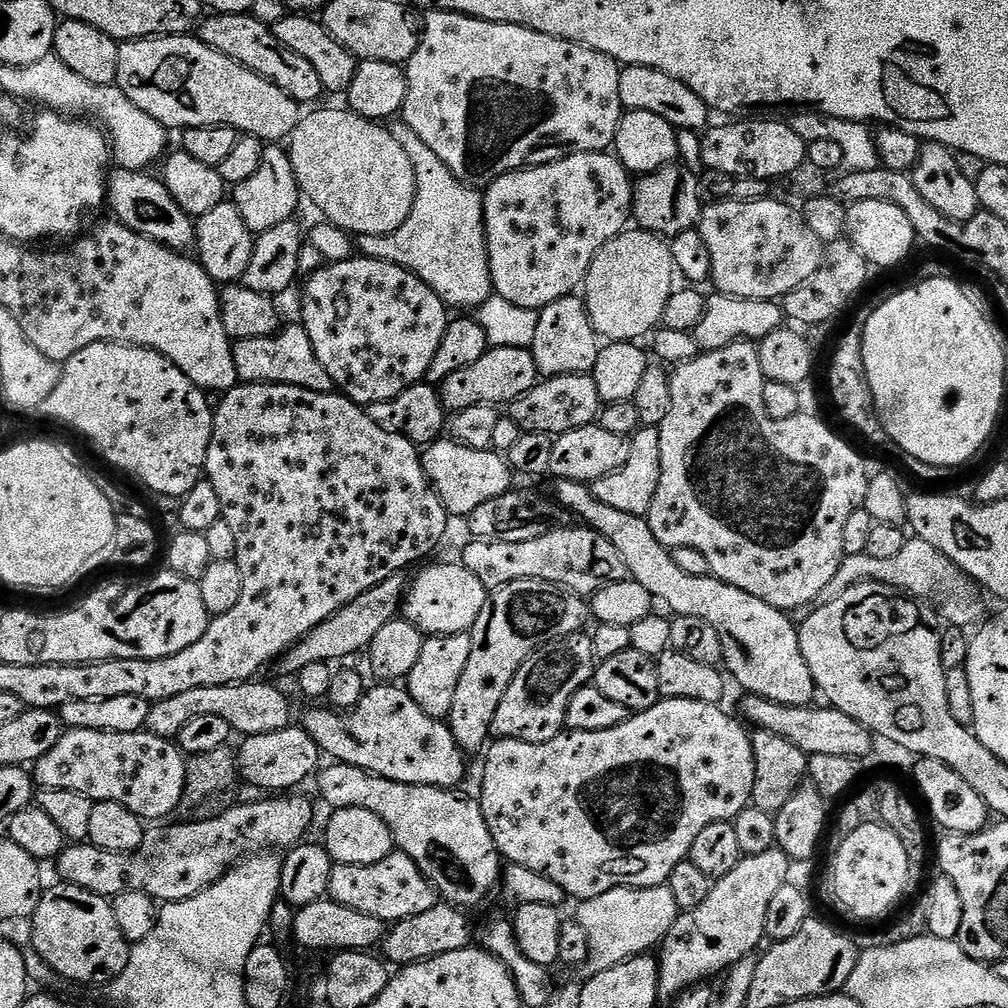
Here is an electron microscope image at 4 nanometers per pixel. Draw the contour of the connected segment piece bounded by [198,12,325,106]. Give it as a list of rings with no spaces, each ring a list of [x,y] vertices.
[[[218,12],[209,17],[209,20],[207,17],[198,28],[199,39],[203,40],[205,44],[226,54],[226,58],[246,65],[254,74],[265,76],[272,83],[277,84],[291,100],[295,100],[301,106],[312,104],[319,96],[325,95],[322,78],[318,78],[318,70],[314,70],[314,66],[310,66],[310,62],[306,62],[306,58],[294,54],[294,50],[290,50],[290,46],[278,42],[278,38],[273,34],[269,25],[258,22],[258,18],[254,18],[250,14]]]

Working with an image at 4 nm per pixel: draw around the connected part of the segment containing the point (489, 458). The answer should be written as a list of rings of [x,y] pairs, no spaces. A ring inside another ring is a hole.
[[[441,438],[427,445],[423,449],[422,459],[424,462],[424,475],[428,477],[428,483],[432,485],[434,491],[440,495],[440,501],[448,509],[449,517],[468,517],[471,512],[478,510],[482,502],[490,502],[490,498],[496,498],[506,492],[513,491],[514,473],[505,457],[495,450],[486,448],[467,448],[465,444],[460,444],[451,438]]]

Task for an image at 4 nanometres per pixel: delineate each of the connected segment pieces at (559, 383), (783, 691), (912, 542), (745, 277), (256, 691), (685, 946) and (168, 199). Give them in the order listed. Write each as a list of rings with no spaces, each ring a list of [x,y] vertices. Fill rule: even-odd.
[[[570,374],[541,379],[529,392],[507,405],[506,416],[518,422],[520,429],[525,432],[559,434],[593,423],[599,417],[601,407],[598,386],[594,386],[592,375]]]
[[[563,478],[553,480],[556,481],[552,484],[551,495],[556,503],[568,509],[575,517],[580,519],[581,516],[585,525],[610,541],[614,550],[618,550],[631,579],[646,586],[648,593],[669,608],[669,613],[706,618],[706,622],[718,630],[724,651],[723,667],[730,676],[732,671],[733,678],[745,688],[745,693],[765,696],[779,704],[799,708],[809,707],[815,701],[812,699],[818,696],[818,689],[810,674],[810,666],[806,666],[806,658],[802,658],[797,625],[792,625],[781,609],[713,575],[686,574],[686,570],[681,570],[678,562],[674,562],[671,551],[664,548],[658,538],[654,538],[654,530],[650,530],[645,517],[606,506],[606,502],[597,498],[585,481]]]
[[[919,538],[905,539],[902,550],[898,550],[894,558],[870,558],[868,552],[845,556],[834,578],[830,578],[830,582],[825,586],[823,595],[828,598],[837,596],[850,586],[861,584],[864,580],[889,584],[900,589],[901,592],[907,592],[913,598],[931,602],[938,612],[938,607],[940,607],[941,614],[948,619],[947,623],[954,628],[967,629],[968,624],[974,623],[984,612],[985,597],[982,595],[980,585],[970,579],[954,562],[950,562],[946,554],[934,550],[930,542]],[[928,600],[933,600],[933,602]]]
[[[765,198],[762,200],[722,200],[717,199],[716,204],[712,204],[703,209],[700,214],[700,223],[698,225],[702,238],[706,241],[706,246],[710,249],[710,266],[712,267],[711,283],[716,284],[715,291],[726,296],[737,296],[743,300],[775,300],[779,301],[786,294],[790,294],[790,290],[794,290],[798,286],[802,286],[802,282],[806,282],[806,278],[811,278],[814,270],[818,270],[818,266],[822,266],[822,258],[824,257],[824,249],[826,245],[818,238],[818,234],[814,234],[814,230],[810,230],[810,226],[806,226],[803,211],[791,208],[788,204],[783,204],[780,200],[772,200],[773,198]]]
[[[241,682],[226,686],[202,686],[198,690],[186,690],[182,694],[174,694],[174,698],[162,698],[152,704],[148,715],[147,731],[165,738],[179,737],[182,726],[194,718],[202,718],[202,714],[218,714],[218,718],[226,718],[230,722],[233,733],[247,738],[258,734],[270,734],[274,730],[289,727],[292,708],[288,700],[272,684],[256,684],[260,682]]]
[[[777,847],[762,854],[744,856],[730,874],[713,883],[702,906],[694,906],[694,910],[677,915],[658,948],[660,994],[665,1001],[675,1001],[719,972],[727,973],[732,970],[727,968],[734,967],[760,943],[765,943],[766,909],[774,893],[789,883],[788,867],[787,854]]]
[[[113,167],[108,173],[107,207],[109,209],[112,207],[111,215],[130,230],[151,240],[157,240],[160,244],[165,244],[167,248],[172,248],[176,252],[187,253],[196,242],[196,226],[193,217],[188,216],[186,210],[182,210],[182,206],[178,206],[178,202],[174,202],[174,194],[170,194],[163,179],[156,177],[155,180],[154,177],[148,175],[152,174],[144,170],[135,172],[129,168]]]

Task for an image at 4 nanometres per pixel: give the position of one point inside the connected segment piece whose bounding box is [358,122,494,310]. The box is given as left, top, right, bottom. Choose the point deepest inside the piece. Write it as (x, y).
(442, 241)

